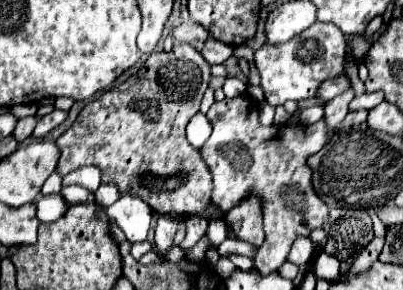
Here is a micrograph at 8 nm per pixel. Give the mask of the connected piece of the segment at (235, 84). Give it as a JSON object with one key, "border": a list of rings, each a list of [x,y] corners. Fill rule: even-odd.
{"border":[[[228,77],[226,79],[226,83],[224,83],[226,97],[236,97],[236,95],[240,95],[244,91],[246,91],[246,85],[244,85],[242,79],[238,79],[238,77]]]}

